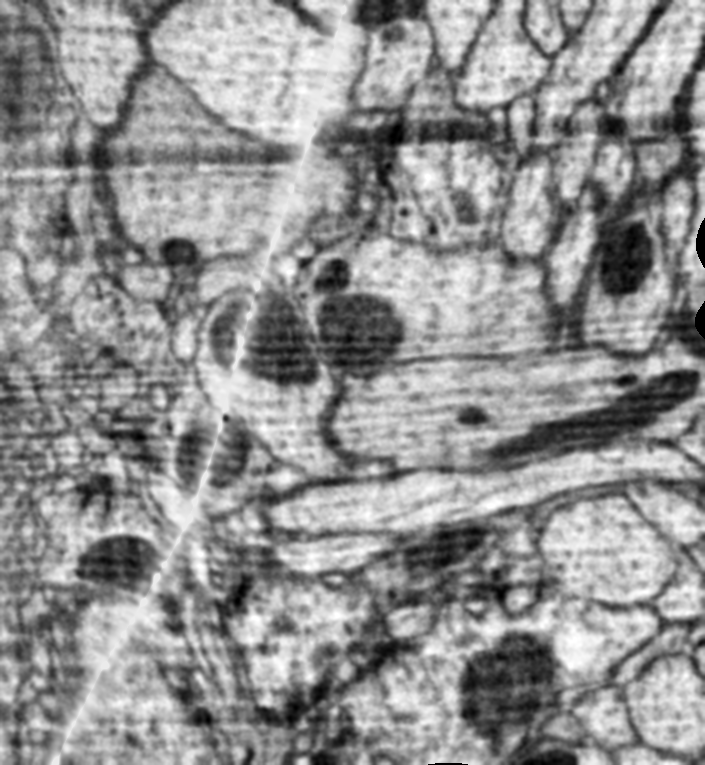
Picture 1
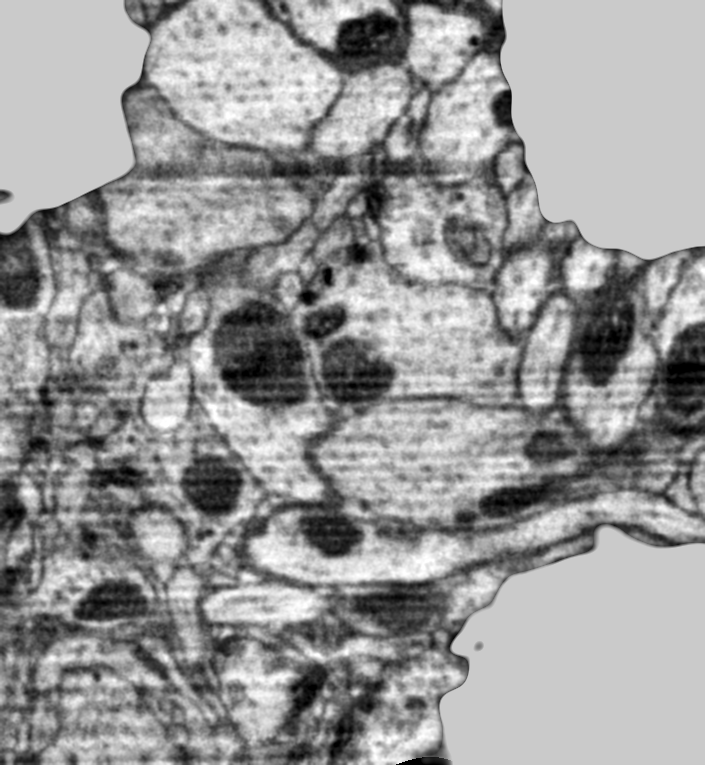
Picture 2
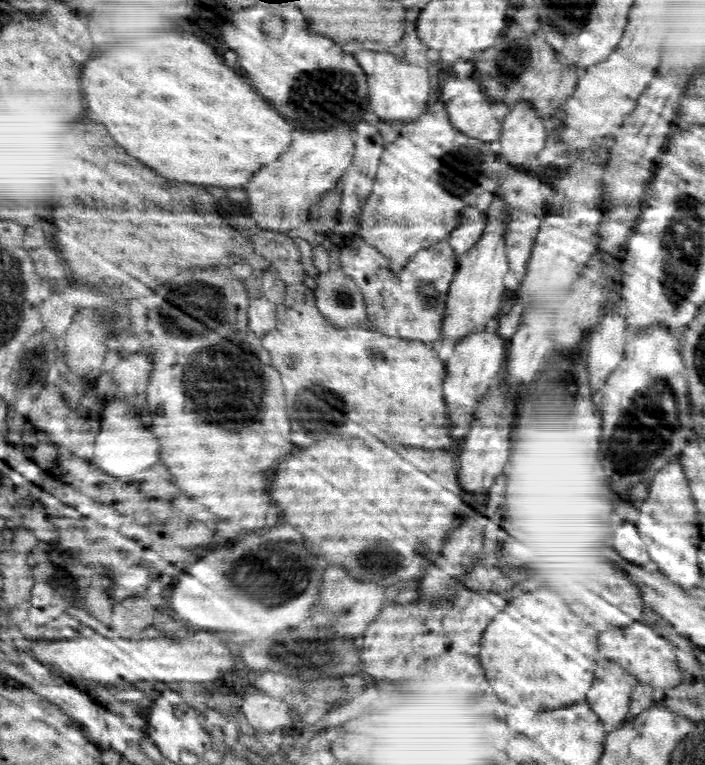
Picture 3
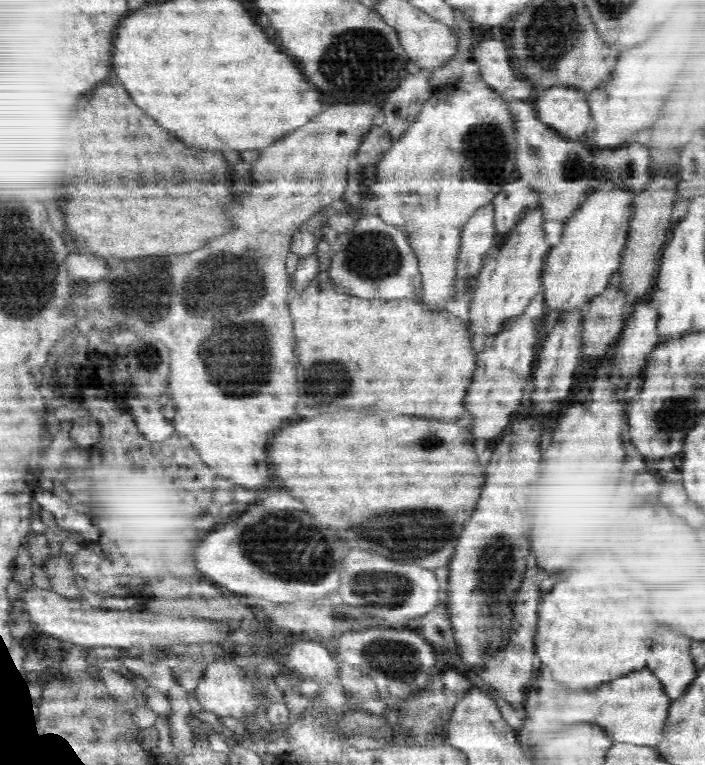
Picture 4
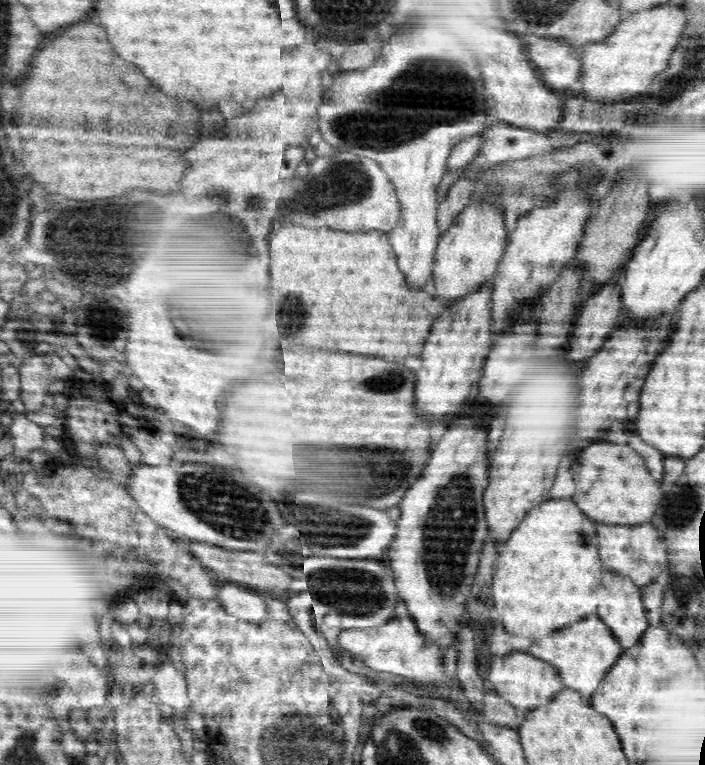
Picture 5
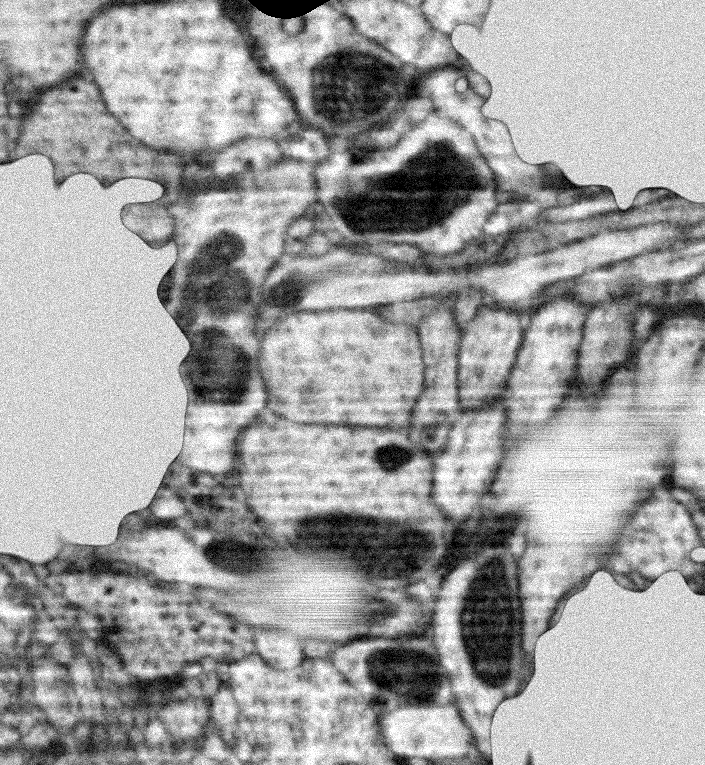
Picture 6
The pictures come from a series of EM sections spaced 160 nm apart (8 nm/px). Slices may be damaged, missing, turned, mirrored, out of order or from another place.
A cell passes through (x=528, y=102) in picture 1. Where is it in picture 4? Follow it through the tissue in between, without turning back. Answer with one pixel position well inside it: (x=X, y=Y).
(x=517, y=196)

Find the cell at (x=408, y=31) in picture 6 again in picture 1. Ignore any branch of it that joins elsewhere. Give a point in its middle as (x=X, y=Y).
(x=458, y=4)

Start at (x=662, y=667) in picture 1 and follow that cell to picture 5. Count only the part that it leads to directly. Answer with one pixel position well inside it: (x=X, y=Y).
(x=567, y=739)

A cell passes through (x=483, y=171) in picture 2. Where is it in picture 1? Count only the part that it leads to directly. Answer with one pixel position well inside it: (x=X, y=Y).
(x=505, y=60)

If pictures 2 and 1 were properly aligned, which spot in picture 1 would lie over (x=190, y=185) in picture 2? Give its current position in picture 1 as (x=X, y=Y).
(x=185, y=175)

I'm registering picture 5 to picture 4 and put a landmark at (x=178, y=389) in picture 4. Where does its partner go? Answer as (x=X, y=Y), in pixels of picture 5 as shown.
(x=149, y=333)

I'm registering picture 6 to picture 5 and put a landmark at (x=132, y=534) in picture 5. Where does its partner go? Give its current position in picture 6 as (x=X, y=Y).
(x=175, y=601)

